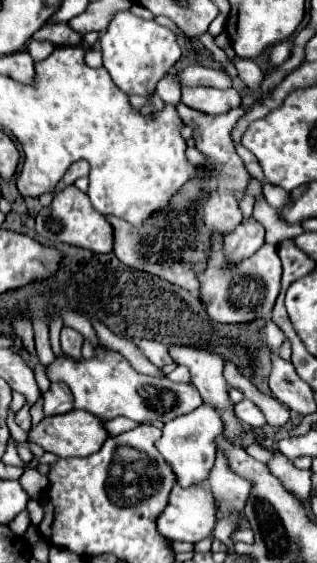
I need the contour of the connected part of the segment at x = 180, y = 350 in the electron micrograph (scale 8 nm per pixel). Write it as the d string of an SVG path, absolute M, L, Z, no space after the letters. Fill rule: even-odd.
M169 346L169 354L177 364L183 364L191 372L191 382L199 388L199 394L207 406L213 406L223 422L225 436L229 440L237 440L243 436L243 426L233 414L233 404L227 396L227 382L223 378L223 360L219 360L217 352L207 348L187 348L187 346Z

